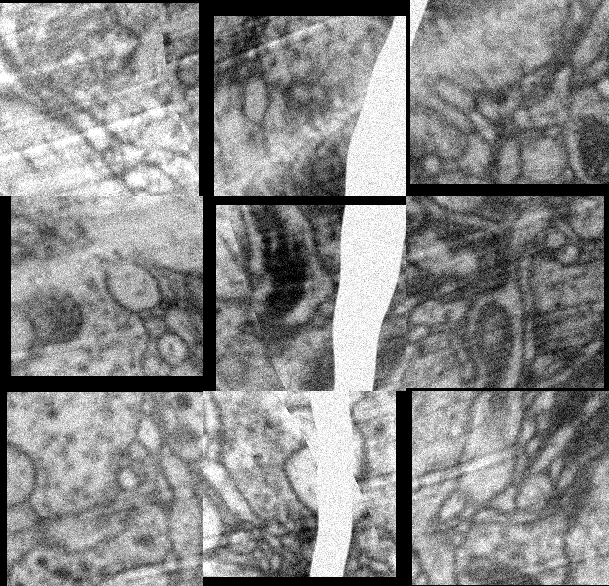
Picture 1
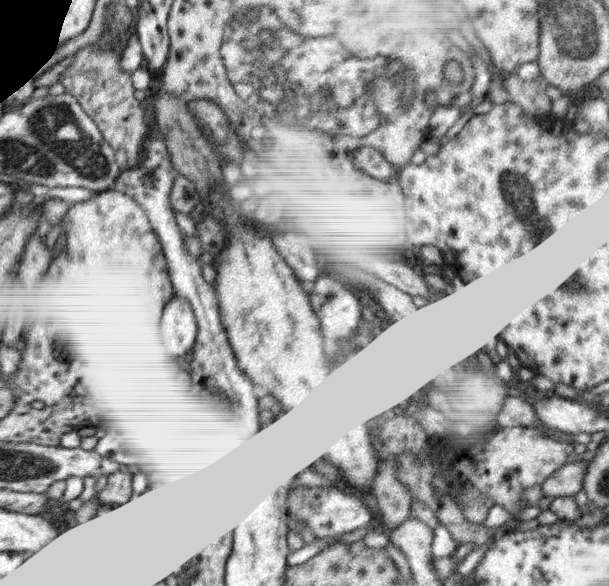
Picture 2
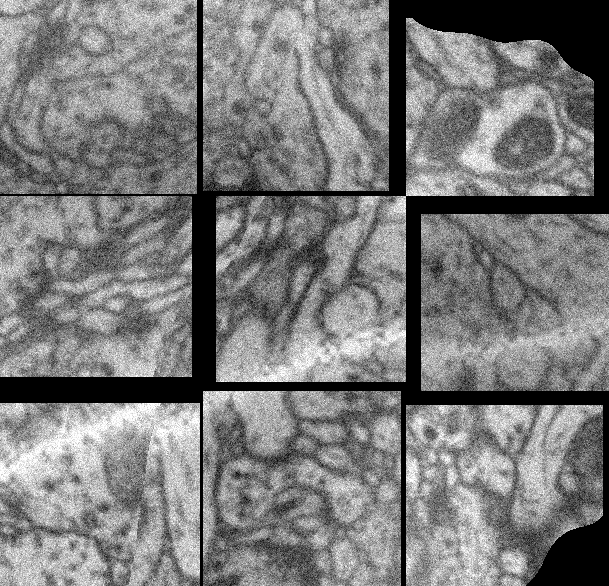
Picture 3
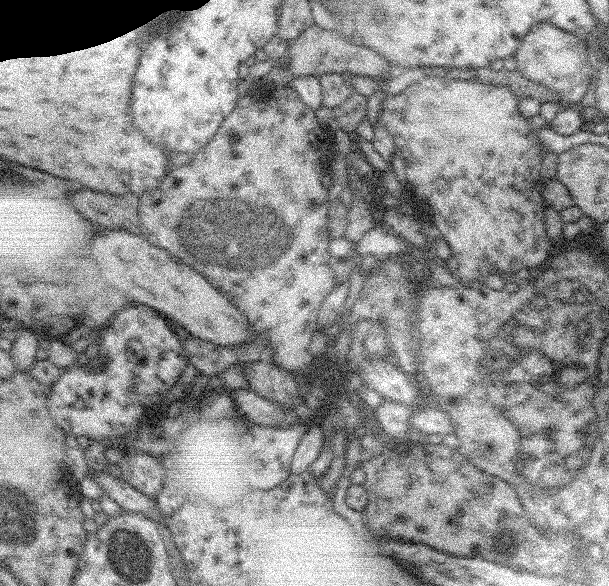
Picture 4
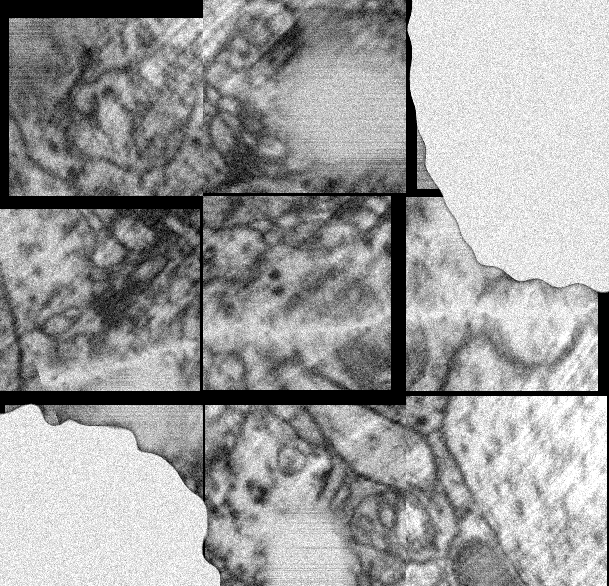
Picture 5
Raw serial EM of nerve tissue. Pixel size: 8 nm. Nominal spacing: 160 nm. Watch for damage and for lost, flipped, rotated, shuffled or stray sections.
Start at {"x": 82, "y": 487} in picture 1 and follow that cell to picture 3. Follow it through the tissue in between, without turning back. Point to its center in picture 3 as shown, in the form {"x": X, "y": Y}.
{"x": 426, "y": 286}

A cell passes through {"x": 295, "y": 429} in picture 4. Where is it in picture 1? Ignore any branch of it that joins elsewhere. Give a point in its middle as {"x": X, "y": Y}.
{"x": 135, "y": 288}

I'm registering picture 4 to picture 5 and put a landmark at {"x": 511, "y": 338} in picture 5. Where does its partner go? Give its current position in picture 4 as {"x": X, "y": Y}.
{"x": 177, "y": 119}

